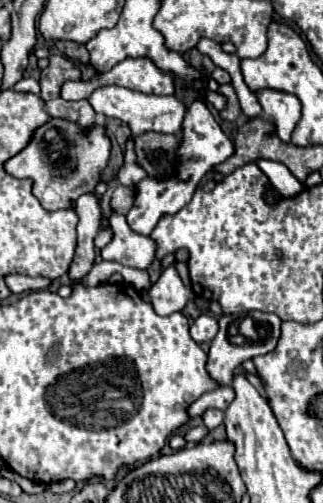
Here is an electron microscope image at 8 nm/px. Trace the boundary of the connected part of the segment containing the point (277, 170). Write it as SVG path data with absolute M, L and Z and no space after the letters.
M257 159L255 161L257 167L269 177L269 181L273 183L273 187L283 195L283 197L291 197L297 195L299 191L303 191L305 187L291 175L291 171L277 161L267 161L267 159Z

